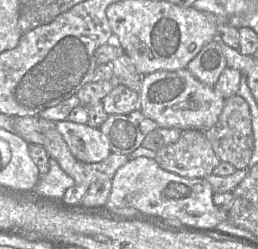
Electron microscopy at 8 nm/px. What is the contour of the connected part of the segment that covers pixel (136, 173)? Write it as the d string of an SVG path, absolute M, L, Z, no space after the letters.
M144 156L130 159L121 166L112 179L111 192L102 210L114 215L122 210L136 209L146 216L156 217L168 223L185 226L218 226L228 218L228 211L215 206L214 191L205 178L186 178L173 172L164 170L155 159Z

